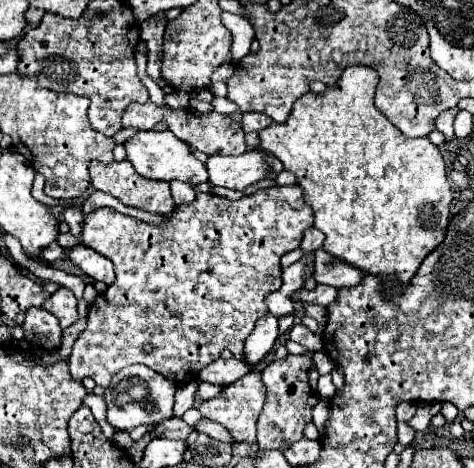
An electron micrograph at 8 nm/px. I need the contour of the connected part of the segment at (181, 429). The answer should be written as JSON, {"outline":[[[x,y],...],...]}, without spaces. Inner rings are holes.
{"outline":[[[174,416],[174,418],[170,418],[170,420],[160,422],[160,424],[152,430],[152,434],[162,436],[162,438],[172,438],[172,440],[186,440],[192,430],[194,430],[194,428],[188,426],[182,418],[176,418],[176,416]]]}

